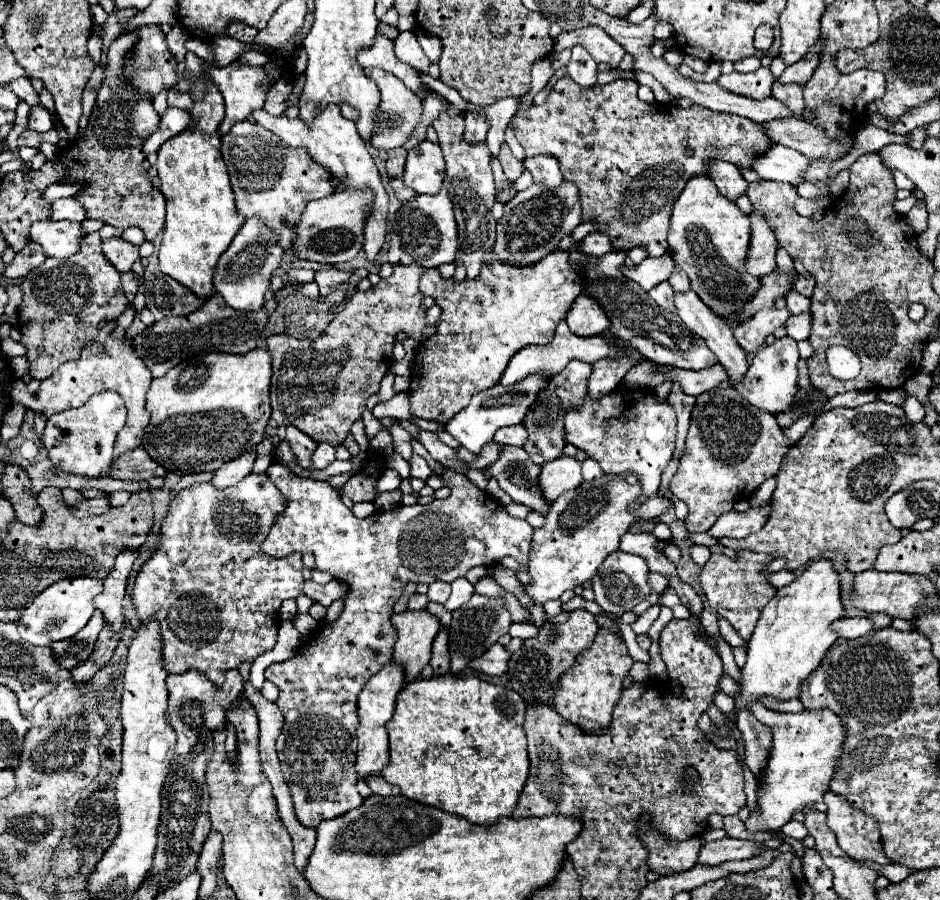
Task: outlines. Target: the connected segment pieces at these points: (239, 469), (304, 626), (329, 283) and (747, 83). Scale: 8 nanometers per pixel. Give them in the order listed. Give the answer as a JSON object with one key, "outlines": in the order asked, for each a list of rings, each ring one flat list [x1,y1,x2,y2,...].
{"outlines":[[[243,454,239,458,235,458,235,460,229,460,227,464,223,464,223,468,219,468,213,474,211,484,215,484,215,488,235,486,237,482,241,482,251,472,255,458,257,458,255,454]],[[303,614,303,616,297,616,295,618,295,628,301,632,301,634,311,634,315,628,317,628,317,620,313,620,309,614]],[[329,268,329,270,319,270,315,272,315,282,321,290,321,296,329,296,331,292,335,292,335,288,345,282,347,278,351,276,351,272,341,272,341,270,335,270,335,268]],[[759,68,751,74,741,74,741,72,731,72,729,76,721,76,717,80,717,84,733,94,741,94,747,98,755,98,755,100,763,100,767,96,771,96,771,86,773,86,773,76,769,68]]]}

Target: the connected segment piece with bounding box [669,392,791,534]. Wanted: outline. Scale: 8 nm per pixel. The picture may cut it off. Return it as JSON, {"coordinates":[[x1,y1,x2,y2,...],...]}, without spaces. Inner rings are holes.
{"coordinates":[[735,392,733,422,723,416,725,404,719,394,701,394,691,416,685,454,679,470,671,480,671,494,689,508,685,526,689,534,707,532,715,520,733,508,735,502,751,498,751,494,771,476,777,474,791,442,783,436,775,416,763,412,743,400]]}

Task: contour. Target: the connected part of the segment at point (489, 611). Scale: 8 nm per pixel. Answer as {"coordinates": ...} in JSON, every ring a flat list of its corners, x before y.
{"coordinates":[[473,594,467,604,463,604,453,612,453,622,449,626,451,674,457,676,461,670,465,670,471,660,479,658,487,648,491,648,499,640,499,636,507,634,509,626,511,626,511,616,499,598,493,600,487,596]]}

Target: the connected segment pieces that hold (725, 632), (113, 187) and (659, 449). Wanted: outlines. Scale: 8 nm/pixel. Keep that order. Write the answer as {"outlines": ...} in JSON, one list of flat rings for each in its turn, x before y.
{"outlines":[[[719,618,719,628,721,628,721,636,723,636,731,646,745,646,745,644,743,644,743,638,735,632,735,628,733,628,725,618]],[[127,32,121,34,107,52,107,76,103,80,103,86,99,88,99,96,97,96,97,104,91,112,89,124,85,128,85,134,81,138,75,138,75,142,69,144,69,148,65,152,61,152,59,160,67,166,67,176,65,176,65,184,79,184,81,190,73,196,87,212,87,218,93,220,101,220,105,224,111,224,117,230,125,230,129,226,137,226,145,232,145,240,153,242,155,236,163,230,163,222,165,222,165,198,159,190,153,188,153,184,147,180,145,170,143,170,143,142,147,140,149,134,153,134,159,126,159,116,153,110,153,100,151,98,135,98,135,88,131,88,129,84,125,84,121,80,121,66,123,66,123,56,133,48,135,44,135,34]],[[617,386,615,392,603,396,603,400,585,400,579,410,565,414,567,442,585,450,589,458,597,460,607,474,631,472,641,484,639,500,631,502,631,508,639,508,643,500,657,496,659,482,665,466,673,458,675,448,675,412,667,402,657,400,651,390,627,390]]]}

